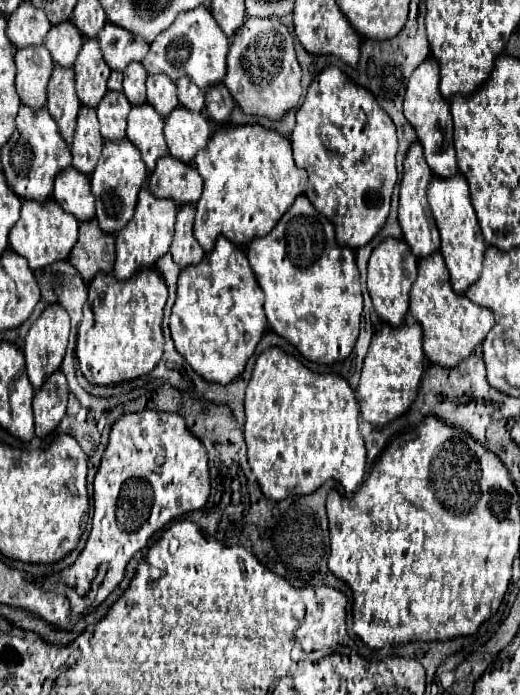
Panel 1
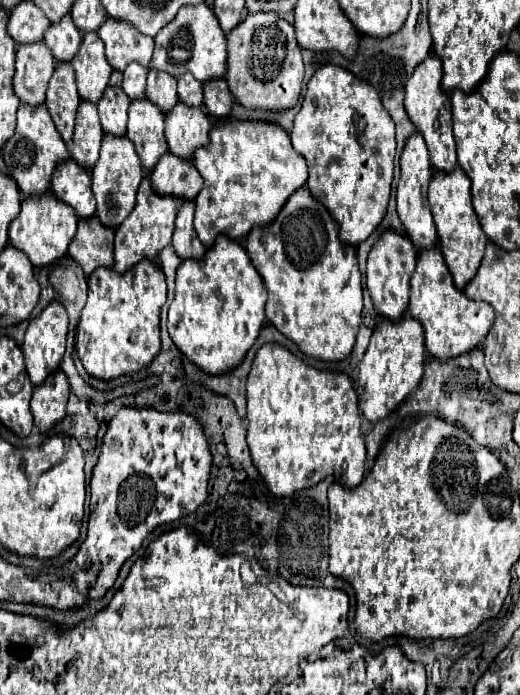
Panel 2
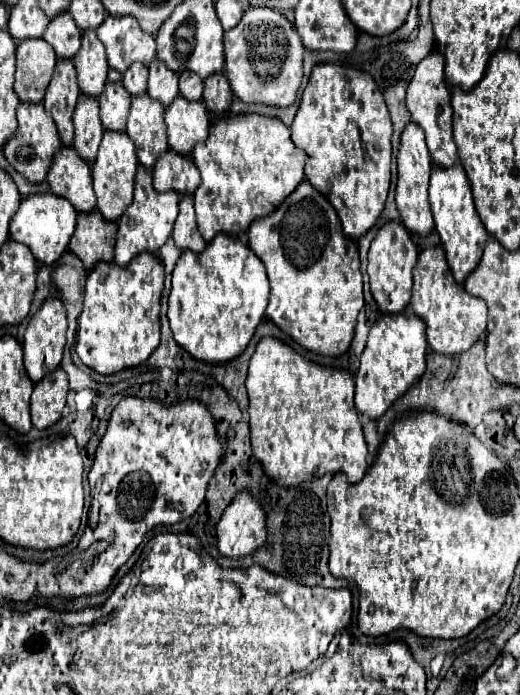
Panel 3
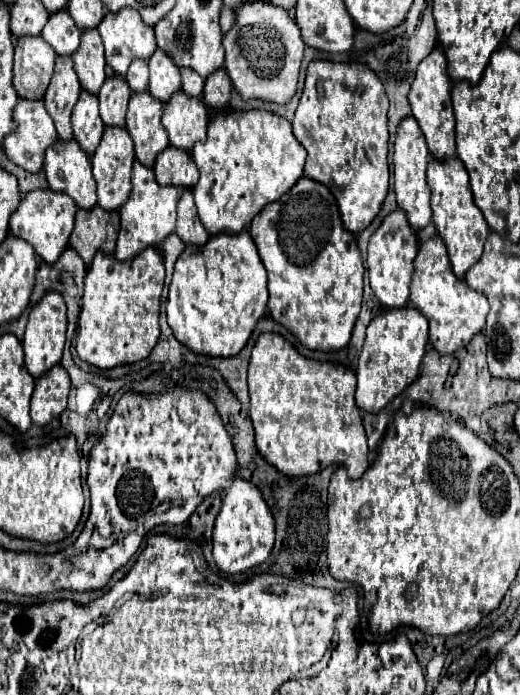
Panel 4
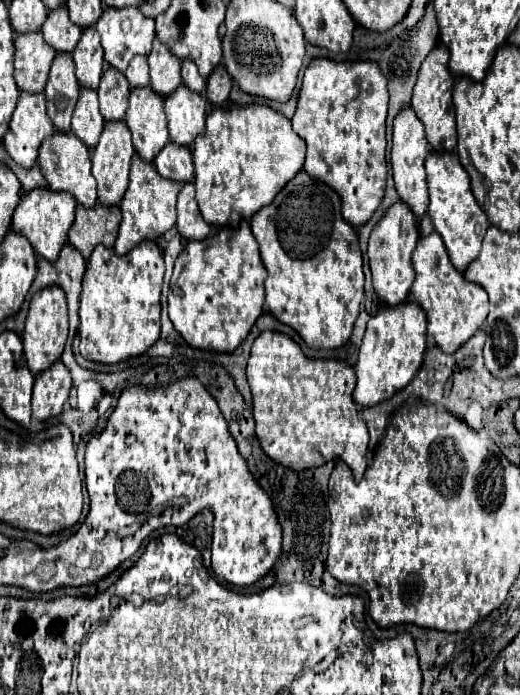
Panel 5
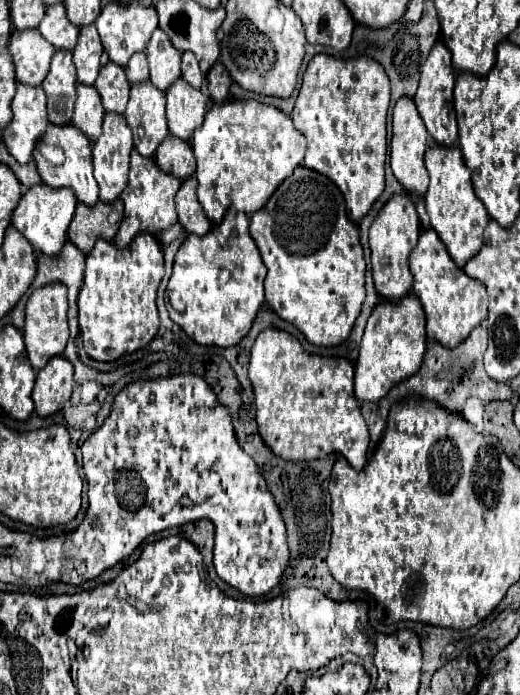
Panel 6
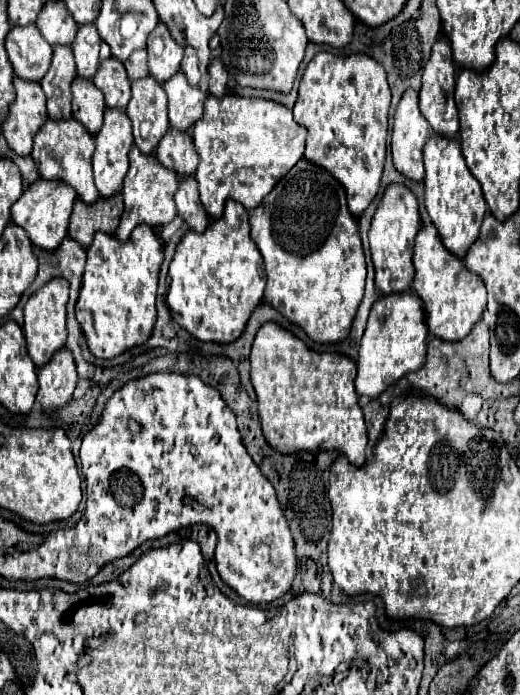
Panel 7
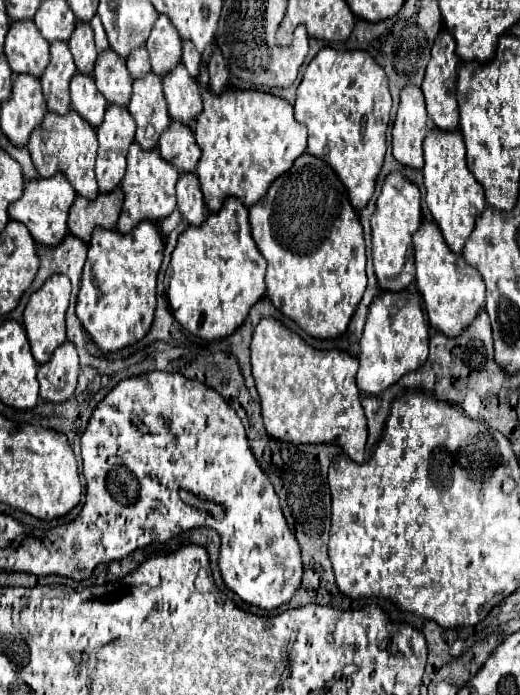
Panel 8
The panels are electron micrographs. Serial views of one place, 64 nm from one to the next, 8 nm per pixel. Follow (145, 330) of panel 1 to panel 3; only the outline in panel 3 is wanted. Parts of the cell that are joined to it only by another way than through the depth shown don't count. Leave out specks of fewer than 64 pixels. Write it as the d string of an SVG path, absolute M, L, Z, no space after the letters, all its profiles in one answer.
M152 252L138 254L128 266L98 262L86 280L84 308L78 318L76 354L100 374L114 374L142 364L160 342L160 298L164 266Z

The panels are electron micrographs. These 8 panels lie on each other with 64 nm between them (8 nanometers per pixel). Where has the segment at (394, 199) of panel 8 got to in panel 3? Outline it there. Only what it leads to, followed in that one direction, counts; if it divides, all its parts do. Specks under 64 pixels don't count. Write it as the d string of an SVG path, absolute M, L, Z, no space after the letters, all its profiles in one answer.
M386 222L368 250L368 276L370 290L380 310L386 314L402 312L408 306L412 290L412 268L418 258L418 246L402 222Z

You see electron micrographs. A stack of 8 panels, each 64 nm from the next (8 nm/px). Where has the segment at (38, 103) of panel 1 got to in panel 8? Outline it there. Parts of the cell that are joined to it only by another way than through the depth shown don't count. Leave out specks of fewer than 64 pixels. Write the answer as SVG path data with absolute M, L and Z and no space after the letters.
M32 20L12 22L6 34L4 54L12 72L40 76L50 60L50 42L44 40Z

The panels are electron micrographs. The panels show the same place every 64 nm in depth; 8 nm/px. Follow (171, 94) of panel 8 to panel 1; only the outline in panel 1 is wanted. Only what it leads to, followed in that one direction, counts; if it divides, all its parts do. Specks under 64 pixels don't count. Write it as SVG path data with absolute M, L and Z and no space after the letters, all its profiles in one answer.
M178 106L166 118L164 136L168 142L168 152L188 164L198 150L206 148L210 138L210 122L202 112L192 112Z

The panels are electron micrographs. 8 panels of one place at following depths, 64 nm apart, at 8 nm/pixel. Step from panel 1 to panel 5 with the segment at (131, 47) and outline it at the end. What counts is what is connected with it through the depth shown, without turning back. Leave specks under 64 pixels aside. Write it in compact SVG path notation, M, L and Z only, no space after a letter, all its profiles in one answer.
M106 8L100 16L100 20L94 24L94 28L98 30L98 34L102 36L102 48L104 48L104 58L110 66L116 66L120 72L126 70L128 62L138 56L138 54L150 54L150 44L156 36L154 30L156 20L144 16L138 8Z

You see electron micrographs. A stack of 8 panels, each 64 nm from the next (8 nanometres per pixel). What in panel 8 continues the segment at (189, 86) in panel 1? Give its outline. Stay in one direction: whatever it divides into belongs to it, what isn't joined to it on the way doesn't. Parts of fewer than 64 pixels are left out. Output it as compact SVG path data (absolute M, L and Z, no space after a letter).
M184 40L182 42L182 64L188 68L188 72L196 78L198 70L200 70L200 52L196 50L194 42Z

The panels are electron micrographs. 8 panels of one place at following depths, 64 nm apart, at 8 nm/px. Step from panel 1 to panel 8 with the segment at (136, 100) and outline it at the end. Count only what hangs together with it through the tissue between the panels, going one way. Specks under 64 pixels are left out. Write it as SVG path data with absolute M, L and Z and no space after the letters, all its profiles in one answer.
M144 46L132 50L130 56L126 58L126 62L128 62L128 70L130 70L132 78L142 78L152 70L150 68L150 56L148 56L148 50Z

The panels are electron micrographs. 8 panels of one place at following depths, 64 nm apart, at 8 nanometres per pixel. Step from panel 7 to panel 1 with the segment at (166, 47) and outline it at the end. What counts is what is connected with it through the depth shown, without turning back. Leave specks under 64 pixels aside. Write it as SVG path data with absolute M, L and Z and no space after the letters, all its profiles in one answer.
M150 74L148 76L148 104L152 104L164 118L178 106L176 84L166 78L166 74Z

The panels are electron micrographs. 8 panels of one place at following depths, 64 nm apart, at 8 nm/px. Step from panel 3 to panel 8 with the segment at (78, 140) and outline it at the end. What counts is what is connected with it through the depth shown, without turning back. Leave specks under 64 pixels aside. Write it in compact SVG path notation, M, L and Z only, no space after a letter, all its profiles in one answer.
M82 72L74 74L70 82L70 98L72 98L72 110L76 110L84 120L88 120L94 128L102 124L108 102L98 92L96 82L90 74Z

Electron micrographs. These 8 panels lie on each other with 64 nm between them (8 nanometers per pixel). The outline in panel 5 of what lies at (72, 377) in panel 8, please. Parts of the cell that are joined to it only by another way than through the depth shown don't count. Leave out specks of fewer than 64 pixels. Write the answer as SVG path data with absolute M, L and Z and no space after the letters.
M58 360L44 372L40 372L34 380L32 392L32 416L38 420L46 420L58 416L62 412L64 402L68 400L72 388L70 370Z

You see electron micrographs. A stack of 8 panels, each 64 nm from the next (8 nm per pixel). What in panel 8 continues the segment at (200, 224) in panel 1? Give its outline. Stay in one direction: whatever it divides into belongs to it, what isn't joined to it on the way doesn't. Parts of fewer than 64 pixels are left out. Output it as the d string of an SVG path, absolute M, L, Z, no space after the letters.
M200 88L200 96L204 110L196 118L194 134L202 150L196 174L204 200L210 212L218 212L228 196L252 206L266 194L268 186L306 152L308 130L296 122L290 102L260 90L226 88L222 94L214 94L208 88Z

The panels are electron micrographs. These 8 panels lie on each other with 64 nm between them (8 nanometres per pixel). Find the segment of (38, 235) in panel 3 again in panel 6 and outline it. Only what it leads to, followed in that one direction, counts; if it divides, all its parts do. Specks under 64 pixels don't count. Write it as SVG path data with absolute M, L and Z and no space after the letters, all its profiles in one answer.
M44 182L34 184L32 188L28 188L22 194L18 206L14 208L12 226L18 232L22 232L36 250L40 250L48 256L54 256L54 254L58 254L58 250L62 250L62 246L66 242L66 232L68 232L76 202L78 202L76 194L70 188L52 188Z

